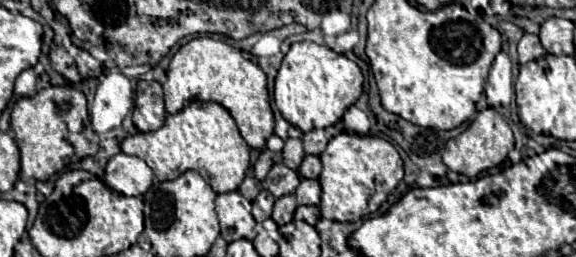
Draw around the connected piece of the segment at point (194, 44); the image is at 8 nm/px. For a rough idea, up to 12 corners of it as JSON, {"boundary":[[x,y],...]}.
{"boundary":[[193,38],[171,58],[165,108],[217,102],[243,140],[273,134],[265,72],[233,46]]}

